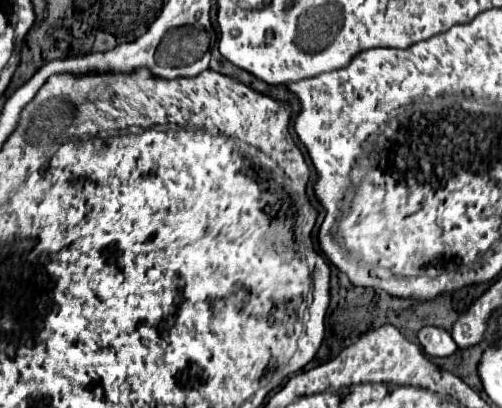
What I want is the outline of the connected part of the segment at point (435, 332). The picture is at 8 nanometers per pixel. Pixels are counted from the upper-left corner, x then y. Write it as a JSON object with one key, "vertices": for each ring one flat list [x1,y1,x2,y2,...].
{"vertices":[[422,327,418,331,418,341,430,357,448,357,458,349,450,333,440,327]]}

